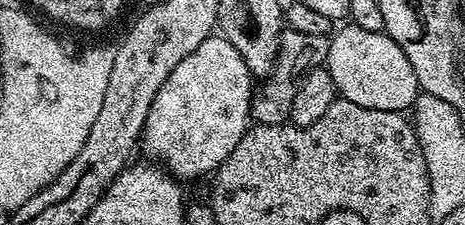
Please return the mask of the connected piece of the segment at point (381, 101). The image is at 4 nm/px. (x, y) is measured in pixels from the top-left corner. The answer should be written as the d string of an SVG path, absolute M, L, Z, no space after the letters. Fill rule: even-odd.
M352 24L342 26L345 27L342 30L340 27L329 39L327 59L327 69L331 80L335 80L338 95L363 108L408 111L408 106L410 109L417 101L419 87L411 60L407 60L403 48L384 32L363 32L363 28Z

